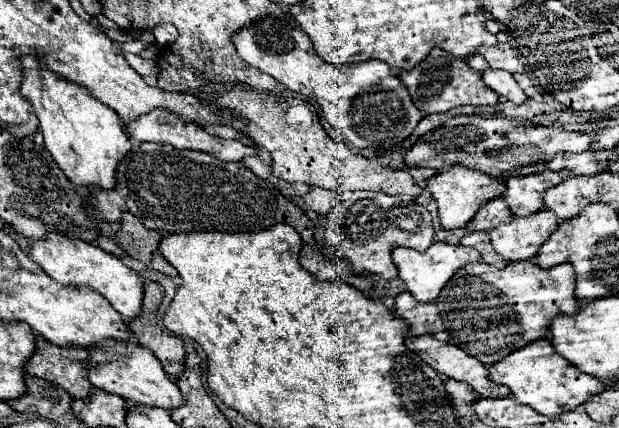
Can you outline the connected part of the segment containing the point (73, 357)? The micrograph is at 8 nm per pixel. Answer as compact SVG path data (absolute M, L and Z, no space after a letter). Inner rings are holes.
M37 336L37 350L25 364L25 372L65 388L73 398L85 398L91 382L87 380L85 362L89 354L81 346L59 348Z

